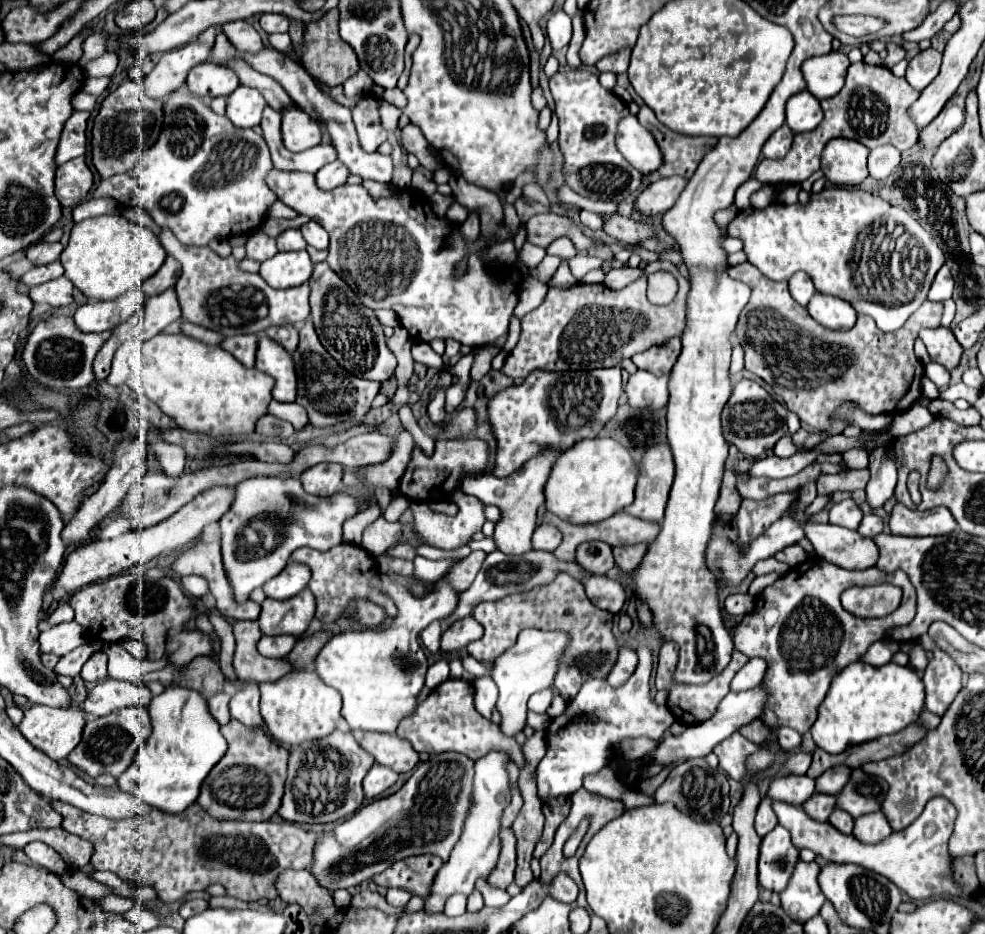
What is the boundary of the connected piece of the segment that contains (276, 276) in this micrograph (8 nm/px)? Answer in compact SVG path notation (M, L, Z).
M307 250L277 252L273 258L261 262L261 278L273 288L293 288L305 284L313 274L313 262Z

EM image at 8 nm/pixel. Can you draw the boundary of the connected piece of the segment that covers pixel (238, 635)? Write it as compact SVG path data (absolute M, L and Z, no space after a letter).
M237 622L233 624L233 634L237 642L233 668L239 680L275 682L293 670L293 664L287 658L275 660L275 658L265 658L257 652L257 642L263 636L257 622Z

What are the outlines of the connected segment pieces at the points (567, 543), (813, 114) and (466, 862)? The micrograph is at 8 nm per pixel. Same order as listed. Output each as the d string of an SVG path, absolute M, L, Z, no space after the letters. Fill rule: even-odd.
M617 512L613 514L611 518L603 520L603 522L597 522L597 524L583 524L583 526L575 526L575 524L569 524L569 522L561 522L559 518L555 518L553 514L545 514L545 522L551 522L555 526L559 526L559 530L563 532L563 542L561 546L555 550L555 556L559 560L569 560L573 562L575 560L575 550L579 544L583 542L591 542L591 540L601 540L601 542L607 542L609 546L629 546L629 544L649 544L657 538L659 534L659 522L649 522L649 520L641 520L641 518L635 518L635 516L629 516L625 512Z
M803 90L803 92L789 98L789 102L787 102L787 126L795 134L815 130L821 120L823 120L821 104L811 92Z
M489 752L487 756L479 758L475 762L475 780L473 780L473 806L471 812L467 814L463 832L455 848L451 850L449 860L441 866L437 872L431 892L425 898L423 910L429 914L439 914L443 912L443 906L449 896L453 894L465 894L469 896L475 888L475 882L481 878L487 878L491 870L497 864L499 852L501 852L501 814L511 802L511 788L509 788L509 772L507 764L511 762L507 752Z

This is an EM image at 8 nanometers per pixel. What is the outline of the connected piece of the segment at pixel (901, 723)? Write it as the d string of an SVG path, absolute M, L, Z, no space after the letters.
M853 662L831 680L825 700L819 704L817 720L811 726L811 736L821 750L839 754L859 742L869 742L885 734L897 734L919 718L923 704L925 688L911 666L899 666L895 662L883 666Z

